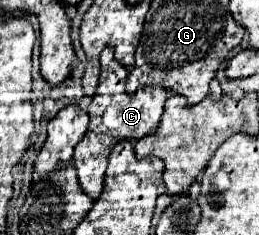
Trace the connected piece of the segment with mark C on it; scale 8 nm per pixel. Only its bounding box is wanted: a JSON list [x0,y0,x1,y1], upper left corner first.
[73,87,169,193]

